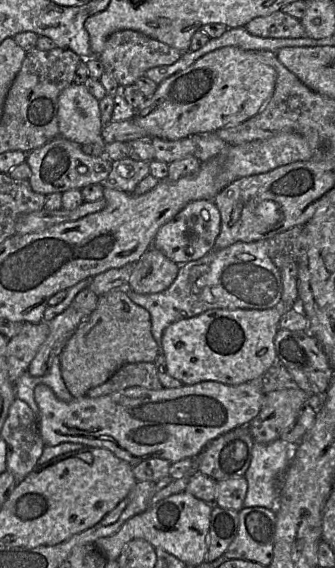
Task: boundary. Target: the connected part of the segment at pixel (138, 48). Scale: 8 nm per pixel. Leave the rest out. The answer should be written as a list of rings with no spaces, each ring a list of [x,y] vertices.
[[[120,30],[112,33],[108,37],[104,50],[98,59],[102,62],[105,71],[112,74],[121,87],[126,87],[134,85],[151,68],[174,64],[181,58],[181,55],[182,52],[176,48],[150,38],[140,32]]]

